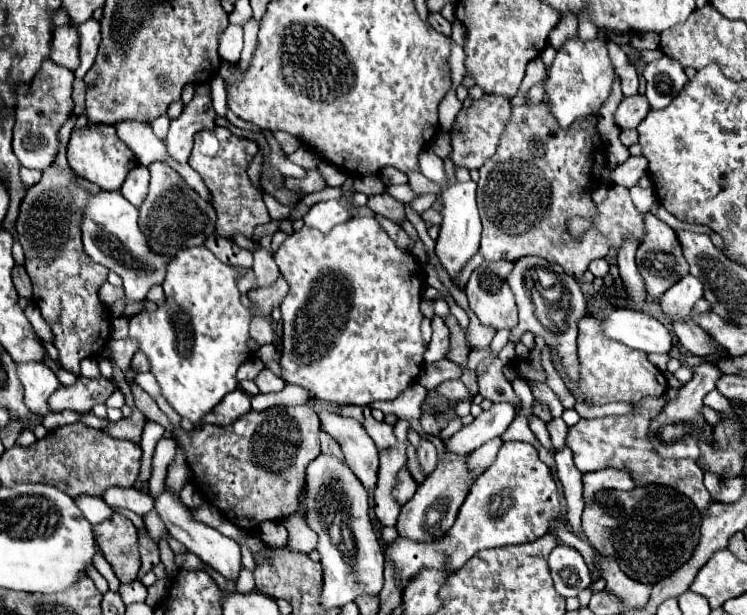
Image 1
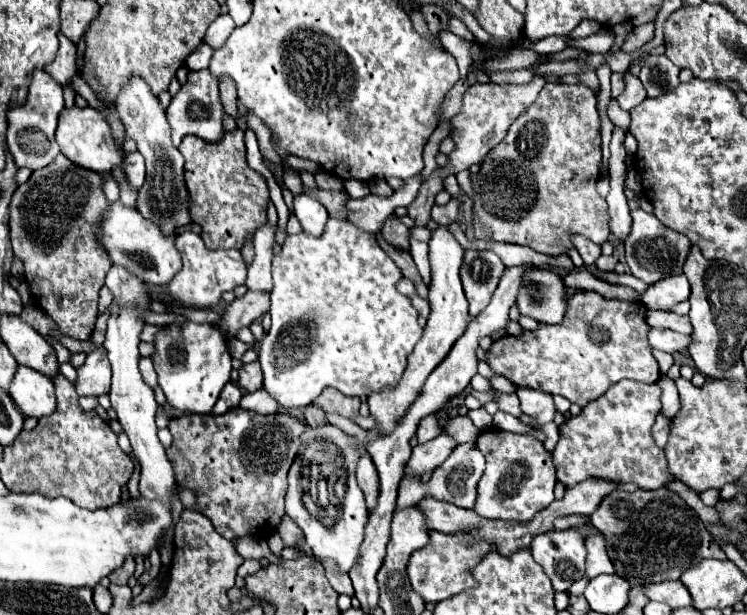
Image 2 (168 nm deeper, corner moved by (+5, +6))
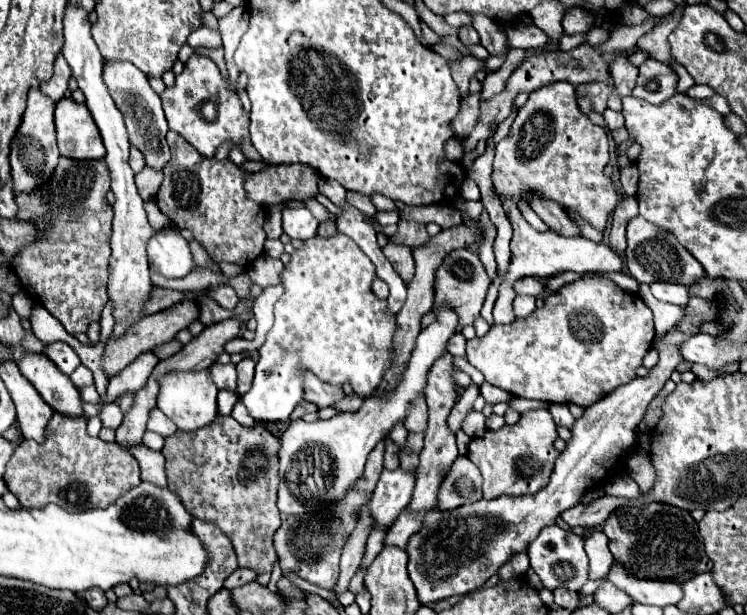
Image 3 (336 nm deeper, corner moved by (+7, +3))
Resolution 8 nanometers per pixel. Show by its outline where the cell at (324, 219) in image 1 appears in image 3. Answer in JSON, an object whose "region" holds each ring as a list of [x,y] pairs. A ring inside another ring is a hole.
{"region":[[[302,207],[302,209],[284,209],[282,211],[282,229],[290,239],[312,239],[318,229],[318,221],[314,215]]]}

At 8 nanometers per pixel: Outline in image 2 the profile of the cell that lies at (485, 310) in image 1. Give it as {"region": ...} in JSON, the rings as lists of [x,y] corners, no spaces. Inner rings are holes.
{"region":[[[466,250],[460,268],[462,286],[470,302],[470,316],[478,316],[492,300],[506,266],[490,250]]]}

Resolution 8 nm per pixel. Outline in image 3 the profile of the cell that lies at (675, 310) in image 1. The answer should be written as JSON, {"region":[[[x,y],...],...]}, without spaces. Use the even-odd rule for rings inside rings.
{"region":[[[652,283],[650,291],[658,301],[664,301],[664,303],[672,303],[672,305],[686,305],[688,303],[688,289],[684,285]]]}

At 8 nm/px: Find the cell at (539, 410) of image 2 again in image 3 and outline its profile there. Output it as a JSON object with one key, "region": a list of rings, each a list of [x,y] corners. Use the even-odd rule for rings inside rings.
{"region":[[[548,409],[526,411],[520,415],[516,425],[504,425],[498,431],[488,431],[484,437],[472,439],[468,459],[484,477],[484,499],[496,499],[500,495],[526,495],[546,487],[554,471],[554,461],[560,455],[554,447],[556,439],[556,425]]]}

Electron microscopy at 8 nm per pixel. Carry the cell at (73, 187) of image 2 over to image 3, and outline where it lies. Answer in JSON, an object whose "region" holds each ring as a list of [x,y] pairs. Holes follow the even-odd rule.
{"region":[[[62,157],[52,179],[36,189],[32,195],[20,193],[16,197],[18,203],[18,219],[20,221],[34,221],[42,231],[42,237],[32,243],[32,247],[24,247],[10,267],[18,275],[22,289],[42,307],[46,307],[62,327],[74,333],[86,333],[88,325],[100,319],[100,313],[108,301],[106,285],[108,285],[108,259],[110,259],[110,235],[112,235],[112,205],[106,201],[106,193],[110,191],[110,171],[104,159],[88,159],[76,161]]]}

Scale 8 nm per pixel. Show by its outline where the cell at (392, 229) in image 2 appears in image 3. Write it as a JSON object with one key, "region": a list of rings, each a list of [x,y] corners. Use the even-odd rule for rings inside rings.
{"region":[[[388,243],[384,249],[386,259],[392,263],[394,271],[404,279],[404,283],[408,285],[412,281],[414,275],[414,259],[412,259],[412,249],[404,247],[404,245],[392,245]]]}

